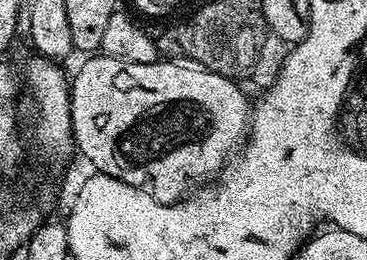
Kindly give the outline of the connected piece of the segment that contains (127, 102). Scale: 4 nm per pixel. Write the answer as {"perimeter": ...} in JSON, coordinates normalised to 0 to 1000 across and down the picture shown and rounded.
{"perimeter":[[[278,200],[240,223],[248,227],[191,304],[193,488],[204,512],[204,558],[213,588],[218,596],[226,588],[259,635],[256,650],[267,665],[294,669],[362,723],[406,738],[417,773],[460,792],[469,777],[510,758],[515,735],[534,708],[561,704],[578,677],[594,673],[608,635],[659,565],[678,496],[678,377],[673,392],[659,338],[651,335],[659,327],[649,312],[586,285],[578,269],[550,265],[529,246],[501,246],[488,231],[436,231],[417,246],[362,246],[360,238],[332,238],[324,223],[300,223],[294,208]]]}

